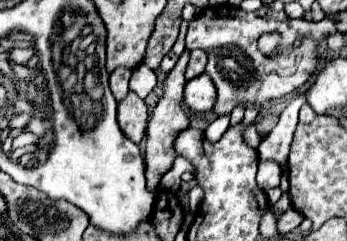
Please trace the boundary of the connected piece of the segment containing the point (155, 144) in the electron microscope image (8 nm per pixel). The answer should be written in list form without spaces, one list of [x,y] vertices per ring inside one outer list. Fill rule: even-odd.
[[[185,50],[185,54],[179,58],[177,66],[167,74],[167,80],[165,80],[165,92],[163,92],[163,98],[159,100],[159,104],[155,106],[153,110],[153,116],[147,124],[147,142],[145,142],[145,164],[149,168],[149,184],[147,188],[153,192],[157,190],[159,182],[161,182],[161,176],[173,166],[173,160],[175,160],[175,138],[179,132],[183,132],[185,128],[189,128],[189,116],[181,110],[181,100],[183,100],[183,88],[185,88],[185,68],[187,68],[187,60],[189,60],[189,50]]]

